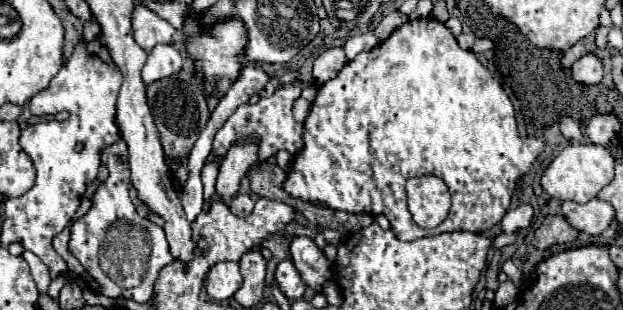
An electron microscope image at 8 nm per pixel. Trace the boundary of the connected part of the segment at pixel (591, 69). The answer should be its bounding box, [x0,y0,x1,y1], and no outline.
[571,54,603,86]

